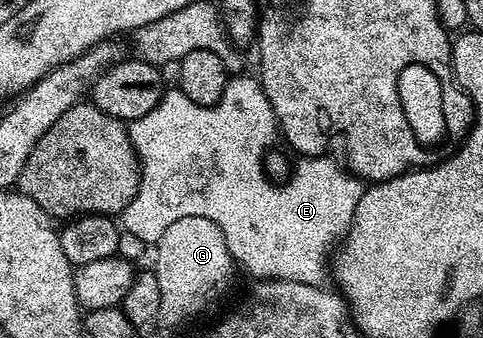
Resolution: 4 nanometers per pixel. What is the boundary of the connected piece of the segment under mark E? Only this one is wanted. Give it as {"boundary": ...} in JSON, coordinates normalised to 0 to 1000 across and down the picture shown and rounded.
{"boundary":[[[480,225],[470,243],[458,293],[439,311],[410,311],[408,305],[400,305],[400,293],[385,287],[366,257],[348,260],[340,272],[335,293],[325,305],[325,317],[317,317],[317,328],[308,328],[308,340],[292,340],[292,352],[269,361],[267,391],[271,420],[280,438],[280,450],[288,456],[288,550],[284,553],[284,577],[275,577],[275,601],[267,601],[267,612],[255,618],[251,633],[253,675],[261,686],[265,678],[284,710],[306,719],[306,725],[317,725],[333,707],[333,695],[342,683],[342,672],[350,672],[350,660],[366,660],[366,648],[383,648],[391,636],[422,642],[441,660],[449,660],[449,672],[458,672],[458,695],[466,695],[466,719],[474,731],[474,754],[484,766],[489,787],[501,805],[505,796],[516,817],[536,820],[528,825],[542,825],[545,831],[605,831],[607,837],[667,846],[675,834],[669,828],[675,820],[679,828],[681,820],[681,763],[687,757],[685,734],[700,713],[704,722],[718,692],[727,686],[727,654],[735,645],[735,615],[752,574],[756,556],[754,538],[737,524],[725,500],[704,485],[704,479],[702,491],[685,467],[685,459],[663,459],[656,464],[629,462],[619,476],[613,473],[609,479],[602,521],[592,536],[584,541],[563,536],[555,503],[549,497],[549,467],[555,462],[553,438],[567,423],[569,405],[573,417],[569,331],[549,281],[542,240],[536,237],[534,225],[516,225]]]}

